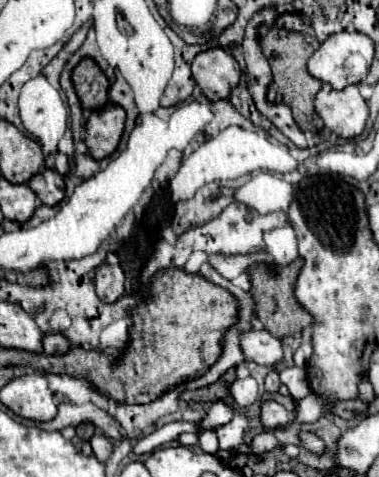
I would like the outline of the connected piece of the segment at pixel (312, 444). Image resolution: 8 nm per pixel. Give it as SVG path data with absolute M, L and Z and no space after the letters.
M301 435L301 441L313 453L323 453L325 451L325 443L319 437L315 437L315 435Z

